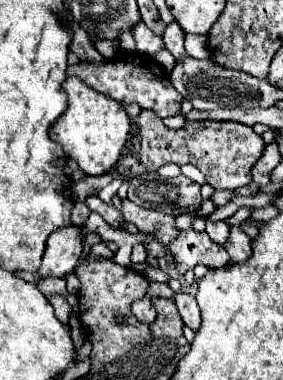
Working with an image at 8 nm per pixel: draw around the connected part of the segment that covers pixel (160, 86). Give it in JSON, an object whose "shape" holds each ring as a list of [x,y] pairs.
{"shape":[[[119,53],[115,59],[109,59],[103,67],[95,67],[95,63],[77,63],[67,67],[67,75],[77,75],[81,81],[91,85],[93,89],[111,95],[119,103],[137,103],[141,109],[149,109],[161,119],[177,115],[181,109],[181,93],[171,85],[167,73],[157,73],[157,65],[153,65],[145,55],[139,53]]]}

